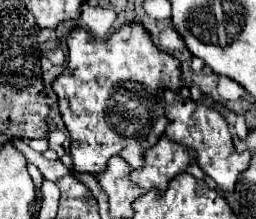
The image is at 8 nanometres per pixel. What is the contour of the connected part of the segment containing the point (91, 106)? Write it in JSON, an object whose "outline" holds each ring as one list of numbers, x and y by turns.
{"outline":[[130,22,120,26,108,40,98,40,88,34,84,28,72,28,68,34,68,66,62,76,56,76,52,82,54,92,58,94,60,116,70,132,70,156,78,172,88,172,100,176,106,168,110,156,122,156,132,168,142,166,142,154,152,148,158,138,164,134,166,116,164,116,164,90,166,86,180,84,180,62,162,52,154,42,150,32,142,24]]}

